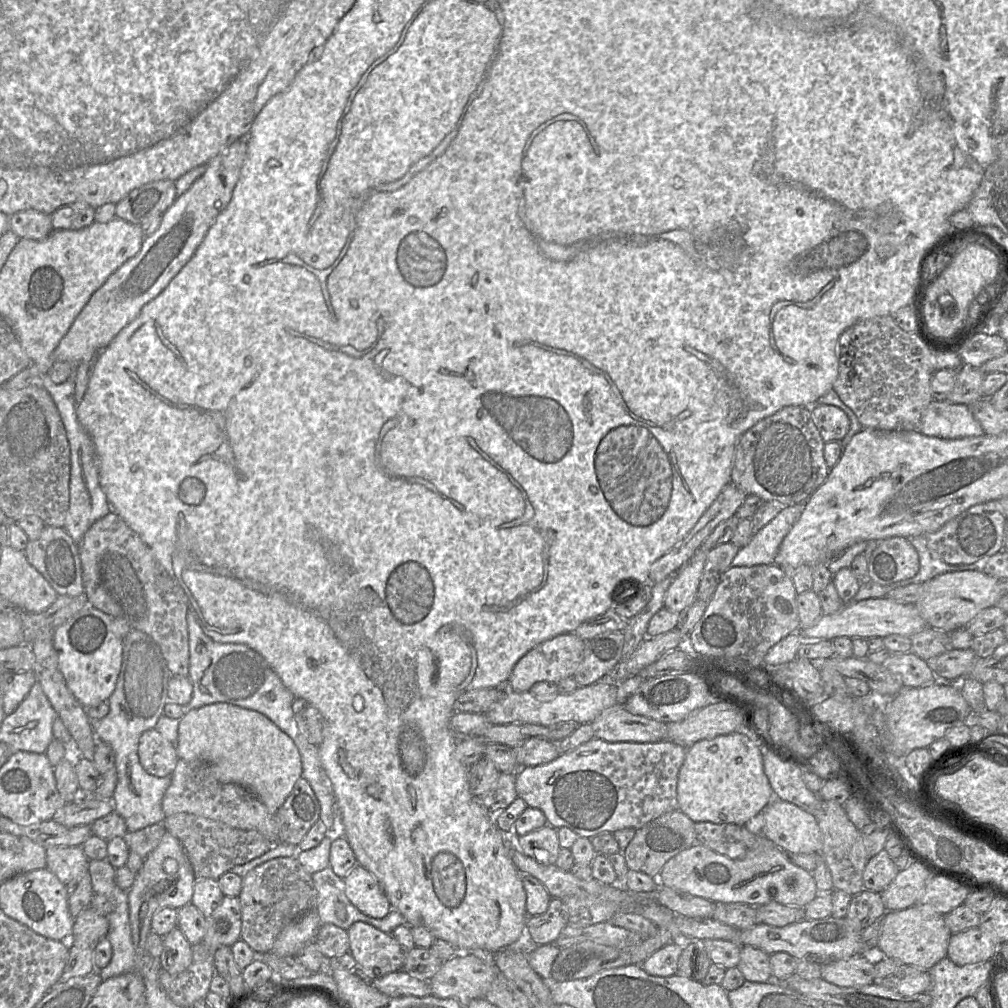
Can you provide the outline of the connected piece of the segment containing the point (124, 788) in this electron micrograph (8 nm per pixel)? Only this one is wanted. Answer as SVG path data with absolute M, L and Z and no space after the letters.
M130 629L122 639L122 663L116 686L108 699L109 713L100 720L91 720L96 740L109 744L115 754L117 784L112 801L114 810L124 819L127 832L163 823L164 794L171 783L171 775L156 777L147 773L138 757L138 744L143 732L153 729L168 699L168 682L172 677L160 647L147 634Z

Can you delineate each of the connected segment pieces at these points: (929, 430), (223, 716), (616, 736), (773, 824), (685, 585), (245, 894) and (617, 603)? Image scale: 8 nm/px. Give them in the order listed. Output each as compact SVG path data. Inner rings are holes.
M932 401L923 411L919 432L942 439L982 436L984 433L975 420L969 405L949 401Z
M229 703L185 709L179 720L176 752L185 761L207 762L218 780L248 789L274 814L302 776L294 741L265 715Z
M620 703L605 709L589 724L595 738L611 743L667 740L667 723L632 714Z
M774 797L756 817L760 834L787 854L820 853L822 833L814 815Z
M699 547L691 559L676 572L664 598L664 607L680 613L697 598L697 590L709 551Z
M278 857L257 866L243 878L242 890L238 898L242 915L241 939L257 955L263 955L272 950L278 935L288 924L316 908L317 890L311 875L304 869L297 858Z
M623 583L613 596L613 610L624 619L630 619L639 613L650 601L652 585Z

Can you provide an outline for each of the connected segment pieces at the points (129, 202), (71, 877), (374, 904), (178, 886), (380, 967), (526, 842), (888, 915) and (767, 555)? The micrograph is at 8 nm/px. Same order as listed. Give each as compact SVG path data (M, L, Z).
M160 180L144 184L115 204L115 217L140 225L148 217L163 215L177 197L174 181Z
M81 846L46 848L46 868L65 885L77 881L88 873L89 862Z
M356 865L343 880L347 898L363 914L382 919L392 910L380 883L363 866Z
M167 830L159 845L144 859L136 873L135 880L128 890L129 922L135 953L144 956L146 939L151 931L153 915L163 908L179 910L191 903L196 878L188 857L177 838Z
M355 922L347 932L349 952L357 963L355 970L347 971L355 971L361 977L365 974L364 979L373 981L375 976L383 977L403 968L406 953L392 934L384 933L365 922Z
M546 824L538 830L514 838L518 848L526 856L542 864L556 863L561 849L557 829Z
M915 904L906 909L887 911L880 919L879 955L906 965L931 969L937 962L947 957L951 935L944 915L929 906Z
M806 503L782 509L774 519L753 535L751 541L739 550L732 561L733 567L751 567L774 564L779 547L804 511Z

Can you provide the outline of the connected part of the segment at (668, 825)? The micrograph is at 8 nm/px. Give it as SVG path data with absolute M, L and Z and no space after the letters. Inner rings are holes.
M679 809L664 813L637 829L633 839L623 851L630 870L643 872L657 879L664 864L681 851L697 844L695 823Z

